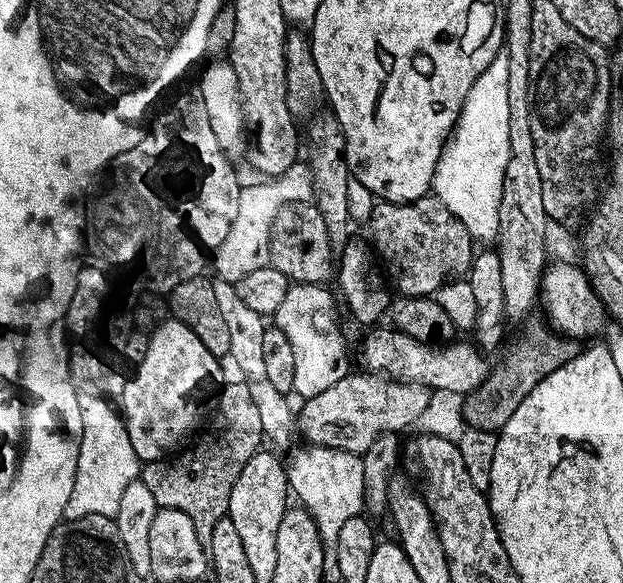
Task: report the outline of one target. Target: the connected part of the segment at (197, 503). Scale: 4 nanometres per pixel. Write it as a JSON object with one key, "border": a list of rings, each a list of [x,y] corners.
{"border":[[[240,382],[229,383],[221,392],[216,392],[217,412],[209,428],[193,444],[190,442],[172,457],[144,464],[139,476],[143,485],[151,489],[158,508],[179,509],[179,513],[187,513],[195,525],[195,533],[199,533],[203,541],[209,540],[218,521],[228,516],[235,480],[239,473],[243,473],[243,465],[247,465],[254,453],[263,447],[261,434],[265,431],[265,419],[261,416],[261,407],[249,388],[252,386]]]}

